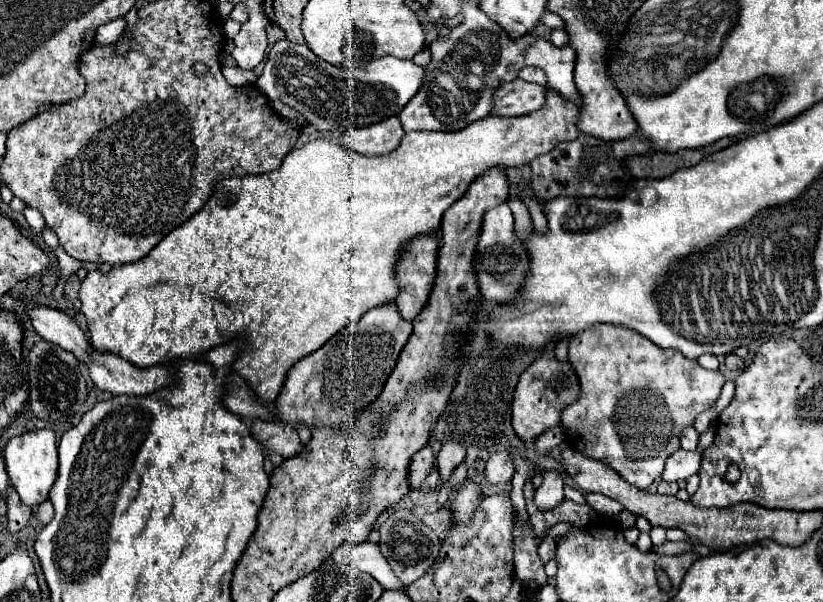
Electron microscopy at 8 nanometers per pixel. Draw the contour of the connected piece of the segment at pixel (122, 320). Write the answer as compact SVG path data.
M548 90L546 104L528 116L516 116L516 118L504 118L504 116L486 116L478 122L472 122L470 126L458 130L458 132L406 132L400 146L384 156L362 156L346 150L344 146L338 146L336 142L328 140L310 140L286 154L282 160L282 166L274 172L256 174L256 176L242 176L242 178L226 178L220 180L214 186L214 194L204 204L200 212L196 212L190 220L186 220L182 226L174 228L146 258L132 264L114 266L106 276L100 272L88 272L80 286L80 300L82 300L82 312L88 318L88 332L90 332L90 344L96 350L110 350L112 354L122 356L124 360L132 362L138 368L148 368L166 360L178 360L178 358L194 358L194 354L202 354L218 344L226 344L234 340L236 334L242 334L246 338L246 346L242 348L242 354L234 362L234 370L246 378L256 392L258 398L262 398L264 404L270 404L280 394L288 370L310 352L316 352L322 344L326 344L336 332L340 332L344 326L356 322L362 318L364 312L368 312L374 306L386 304L390 300L396 300L398 296L398 278L394 274L394 264L398 264L398 258L402 256L402 250L406 248L406 242L410 242L414 236L420 238L424 234L438 236L440 234L440 222L442 214L450 204L454 204L462 194L468 190L468 186L482 176L490 168L520 168L524 164L530 164L534 158L538 158L544 152L550 152L554 146L558 146L564 140L578 138L576 122L578 122L580 110L576 104L566 102L556 94L554 90Z

